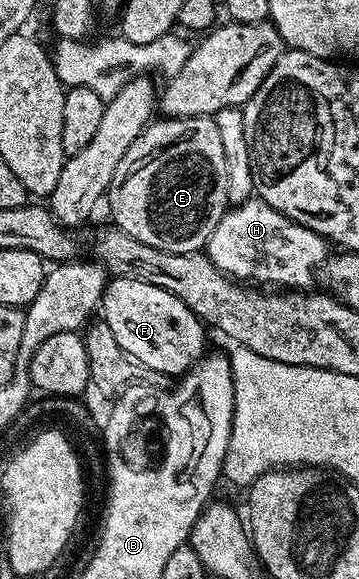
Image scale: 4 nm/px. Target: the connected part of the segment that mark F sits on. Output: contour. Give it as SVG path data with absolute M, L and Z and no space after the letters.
M110 277L101 297L99 314L107 328L111 328L115 340L119 340L119 348L123 348L138 367L146 366L157 374L185 374L207 353L205 323L191 312L191 308L187 308L187 304L183 304L183 300L179 300L179 296L163 288L155 288L155 284Z

